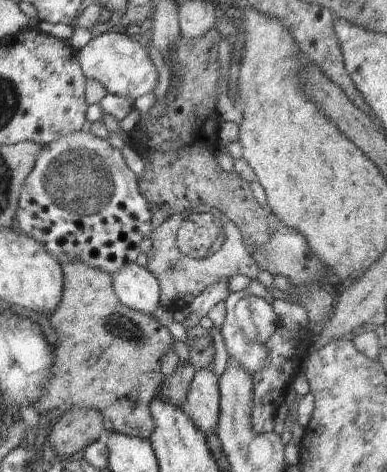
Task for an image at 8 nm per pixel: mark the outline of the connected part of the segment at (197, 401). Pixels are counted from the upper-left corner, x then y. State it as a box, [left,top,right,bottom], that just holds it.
[186,367,219,435]

